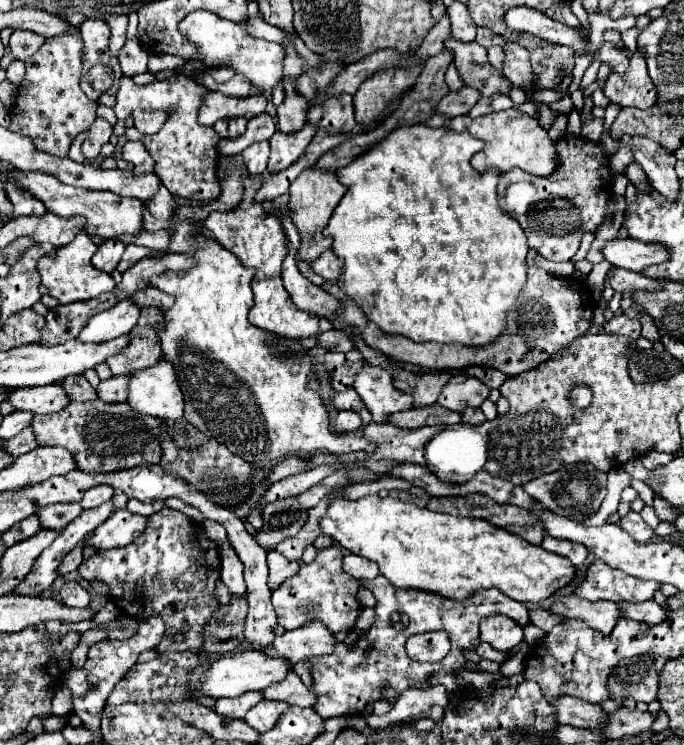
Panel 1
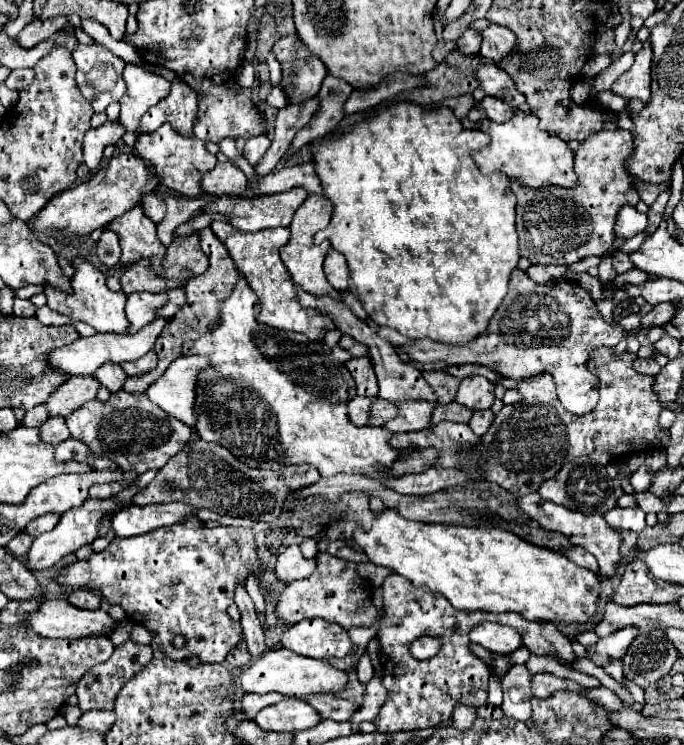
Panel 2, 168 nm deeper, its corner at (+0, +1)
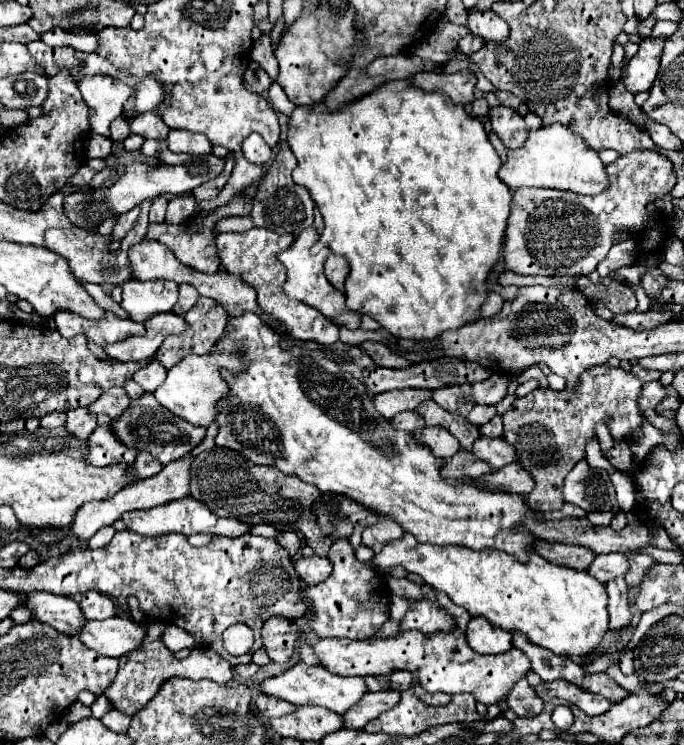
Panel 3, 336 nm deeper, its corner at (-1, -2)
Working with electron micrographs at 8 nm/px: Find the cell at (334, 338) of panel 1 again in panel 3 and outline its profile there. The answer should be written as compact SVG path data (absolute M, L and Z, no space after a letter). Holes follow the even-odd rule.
M363 341L363 343L359 343L359 349L365 351L365 353L375 361L375 365L379 365L379 367L405 369L405 367L411 365L411 361L407 361L407 359L403 359L403 357L399 357L399 355L393 355L385 343Z

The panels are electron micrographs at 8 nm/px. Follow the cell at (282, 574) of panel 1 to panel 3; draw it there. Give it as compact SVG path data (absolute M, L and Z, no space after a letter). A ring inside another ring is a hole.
M313 555L309 559L303 557L303 559L295 561L295 571L305 585L319 583L319 581L325 581L329 577L331 563L325 557L317 557L317 555Z

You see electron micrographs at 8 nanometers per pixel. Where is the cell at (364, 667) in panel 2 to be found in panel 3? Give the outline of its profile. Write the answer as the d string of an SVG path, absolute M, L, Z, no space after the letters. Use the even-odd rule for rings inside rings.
M367 691L361 701L357 705L353 705L351 709L347 709L341 717L345 717L345 727L347 729L363 729L371 719L375 719L377 715L381 715L383 711L387 711L389 707L393 707L399 699L399 691Z

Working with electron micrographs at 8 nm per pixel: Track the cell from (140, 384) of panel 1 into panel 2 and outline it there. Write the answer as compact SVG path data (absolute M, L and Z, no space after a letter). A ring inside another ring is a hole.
M182 356L168 366L168 370L146 390L146 394L166 414L188 426L196 426L196 378L208 366L210 362L204 356Z

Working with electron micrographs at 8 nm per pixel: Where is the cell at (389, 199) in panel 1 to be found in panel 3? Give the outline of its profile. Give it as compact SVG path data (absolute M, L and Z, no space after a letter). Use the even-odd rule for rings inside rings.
M391 81L337 113L327 113L323 103L317 103L313 107L295 107L289 119L287 141L293 155L297 157L293 181L311 191L311 197L319 205L319 211L323 215L325 229L321 233L321 243L327 245L335 255L343 255L349 263L349 275L345 281L345 295L349 309L373 317L393 337L415 339L415 341L435 339L445 331L457 331L465 327L465 323L471 323L481 315L481 305L489 295L487 289L489 273L493 271L503 253L503 237L511 213L513 193L497 175L501 159L495 153L493 145L489 143L483 123L477 117L467 115L463 105L451 103L449 97L445 97L443 93L425 93L423 89L407 85L405 81Z

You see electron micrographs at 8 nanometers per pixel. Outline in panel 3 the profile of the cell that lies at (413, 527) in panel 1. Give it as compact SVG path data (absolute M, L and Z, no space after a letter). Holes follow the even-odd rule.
M405 533L401 539L389 541L383 545L383 549L373 557L373 565L381 571L389 571L395 565L401 565L409 573L417 573L423 583L429 583L433 589L447 593L447 597L469 611L471 617L485 617L491 625L501 627L505 631L519 629L523 631L529 641L535 645L541 645L545 649L551 649L557 655L567 655L573 661L581 663L581 659L597 649L601 643L607 627L609 627L609 613L607 613L607 593L605 587L591 577L587 571L569 569L563 565L553 565L539 557L537 553L529 553L529 561L521 563L513 555L497 551L497 549L483 549L483 551L471 551L467 547L457 545L427 545L417 543L417 539L409 533Z

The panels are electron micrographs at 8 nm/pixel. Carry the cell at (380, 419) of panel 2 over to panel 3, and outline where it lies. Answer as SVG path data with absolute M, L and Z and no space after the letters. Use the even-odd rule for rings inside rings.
M405 411L405 413L399 413L397 417L393 417L391 419L391 425L393 425L393 429L417 431L417 429L423 429L425 427L425 421L415 411Z

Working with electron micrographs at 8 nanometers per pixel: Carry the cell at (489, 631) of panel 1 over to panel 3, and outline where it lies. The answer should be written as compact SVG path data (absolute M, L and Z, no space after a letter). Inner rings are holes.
M473 617L467 625L467 643L477 653L505 653L513 647L513 635L505 629L489 625L483 617Z

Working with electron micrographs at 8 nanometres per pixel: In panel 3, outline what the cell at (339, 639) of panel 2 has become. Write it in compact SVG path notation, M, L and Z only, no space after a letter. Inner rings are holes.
M453 629L451 633L435 633L433 637L425 637L419 631L405 631L387 639L369 637L363 641L321 637L315 641L313 651L321 665L337 675L391 675L397 669L407 669L417 673L421 687L429 693L471 693L485 705L507 699L515 681L525 677L531 669L527 655L515 647L501 655L475 653L469 649L465 635L459 629Z

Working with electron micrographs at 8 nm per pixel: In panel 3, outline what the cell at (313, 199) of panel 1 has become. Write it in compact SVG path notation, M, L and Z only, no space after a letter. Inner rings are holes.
M309 227L305 231L301 231L301 235L293 241L293 245L285 251L281 251L277 257L279 261L287 267L287 283L285 283L285 293L291 299L297 299L305 305L311 305L315 309L319 309L325 317L329 317L333 323L337 325L345 325L349 329L357 329L361 323L361 315L353 313L345 307L345 293L333 289L333 285L329 285L329 281L323 275L323 263L325 257L313 257L311 255L311 245L319 239L319 233L315 231L315 227Z

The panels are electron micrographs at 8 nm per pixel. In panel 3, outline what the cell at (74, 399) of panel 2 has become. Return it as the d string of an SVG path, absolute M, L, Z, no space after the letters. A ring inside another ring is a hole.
M113 387L107 389L105 393L101 393L101 397L97 397L97 401L93 401L93 405L89 405L91 413L107 413L111 419L119 417L123 413L123 409L127 409L129 405L129 397L121 387Z

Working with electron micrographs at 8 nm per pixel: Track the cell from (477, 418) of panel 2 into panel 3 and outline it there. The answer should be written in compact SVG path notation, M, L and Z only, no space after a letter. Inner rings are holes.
M495 415L495 417L493 417L493 421L489 421L489 423L481 425L481 427L479 427L479 433L481 433L481 435L487 435L487 437L501 437L501 433L503 433L501 417L499 417L499 415Z

